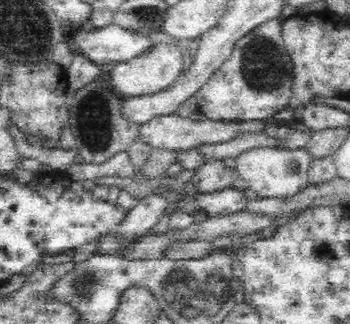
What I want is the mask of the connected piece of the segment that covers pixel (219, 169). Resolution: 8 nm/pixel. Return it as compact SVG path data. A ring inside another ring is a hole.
M206 161L204 166L196 167L192 182L202 191L220 190L226 187L237 186L242 182L240 171L226 166L223 161Z

